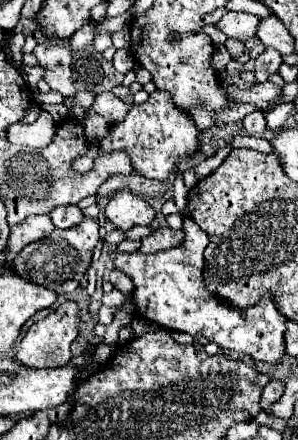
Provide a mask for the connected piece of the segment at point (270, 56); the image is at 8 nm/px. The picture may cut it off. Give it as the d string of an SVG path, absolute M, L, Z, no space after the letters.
M266 48L256 60L254 60L254 74L258 82L268 80L268 76L272 76L282 64L282 56L274 50L274 48Z

